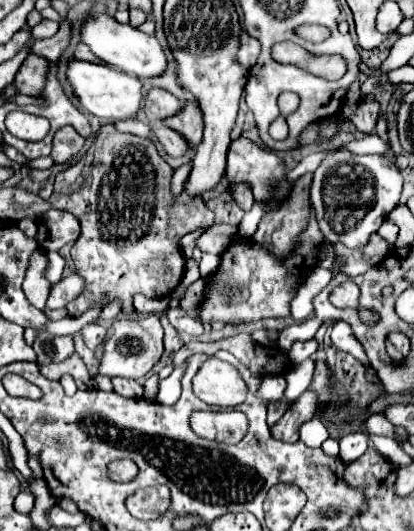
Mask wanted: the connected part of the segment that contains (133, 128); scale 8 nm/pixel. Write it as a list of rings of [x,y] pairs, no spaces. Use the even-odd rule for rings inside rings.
[[[125,119],[125,121],[117,121],[115,127],[123,133],[133,133],[133,135],[139,135],[139,137],[149,137],[151,135],[151,129],[145,121],[141,119]]]

